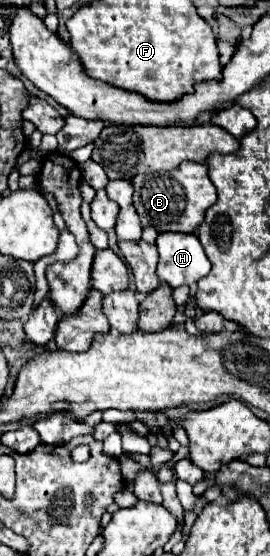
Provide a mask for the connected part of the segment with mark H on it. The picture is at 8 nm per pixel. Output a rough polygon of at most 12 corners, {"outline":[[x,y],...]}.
{"outline":[[162,232],[158,276],[172,288],[210,272],[196,234]]}

